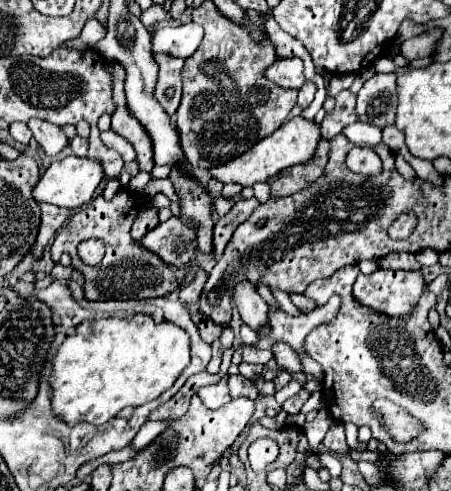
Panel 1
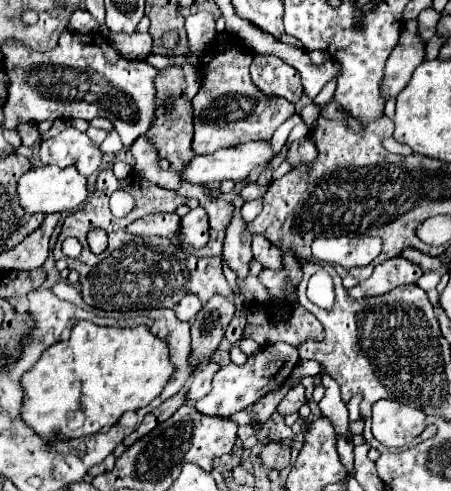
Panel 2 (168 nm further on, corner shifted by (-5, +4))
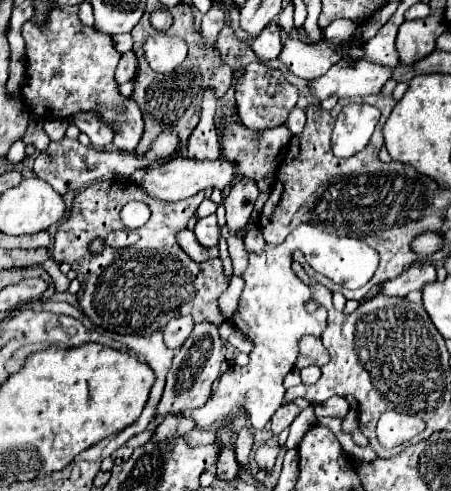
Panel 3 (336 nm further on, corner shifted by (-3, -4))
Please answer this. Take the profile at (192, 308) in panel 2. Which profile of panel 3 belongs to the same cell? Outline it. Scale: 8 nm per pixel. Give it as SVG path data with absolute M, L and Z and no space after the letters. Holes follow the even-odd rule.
M179 316L169 320L169 324L165 326L163 334L165 334L165 344L169 344L169 348L179 348L183 344L183 340L187 340L187 336L193 330L193 318L191 316Z

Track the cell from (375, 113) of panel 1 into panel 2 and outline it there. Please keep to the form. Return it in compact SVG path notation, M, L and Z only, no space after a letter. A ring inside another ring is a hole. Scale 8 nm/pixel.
M407 20L403 24L397 46L393 48L383 80L383 96L391 98L401 92L403 86L411 80L413 70L425 60L425 42L417 32L417 20Z

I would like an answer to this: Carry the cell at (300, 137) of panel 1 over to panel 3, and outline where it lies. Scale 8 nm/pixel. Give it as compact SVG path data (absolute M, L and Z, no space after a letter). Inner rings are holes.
M175 158L163 166L155 166L147 172L147 176L141 180L139 186L143 186L145 192L151 196L157 196L159 200L177 202L183 198L189 198L197 194L199 190L219 188L225 190L235 182L235 164L229 160L193 160L193 158Z

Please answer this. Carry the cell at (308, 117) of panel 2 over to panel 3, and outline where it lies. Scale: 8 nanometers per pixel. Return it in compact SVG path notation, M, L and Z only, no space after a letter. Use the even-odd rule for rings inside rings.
M293 108L293 112L289 114L289 120L285 122L285 126L291 128L291 134L299 134L299 132L305 128L305 122L307 122L305 110L301 110L301 108Z

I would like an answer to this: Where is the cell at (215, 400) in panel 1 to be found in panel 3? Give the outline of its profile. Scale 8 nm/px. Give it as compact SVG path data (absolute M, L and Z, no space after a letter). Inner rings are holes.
M267 244L261 254L249 254L249 266L243 274L245 288L231 322L253 342L253 350L249 354L251 360L247 366L229 366L229 370L221 374L219 384L215 392L211 392L209 400L191 412L197 426L211 428L213 424L229 422L235 420L237 414L243 414L253 430L263 430L283 404L283 378L295 366L299 338L305 334L321 336L327 324L325 308L319 308L313 314L303 308L303 304L311 300L311 292L307 284L291 270L291 262L293 256L289 256L289 250L283 248L283 244ZM267 258L273 258L273 274L263 274L269 272L265 270Z

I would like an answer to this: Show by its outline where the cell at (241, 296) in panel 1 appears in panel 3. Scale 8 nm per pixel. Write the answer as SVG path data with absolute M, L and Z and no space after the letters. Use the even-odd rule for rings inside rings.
M243 178L239 182L235 182L229 190L229 194L225 196L225 210L227 210L227 228L229 234L233 236L241 236L241 232L245 230L251 210L253 210L253 202L257 200L259 190L255 180L251 178Z

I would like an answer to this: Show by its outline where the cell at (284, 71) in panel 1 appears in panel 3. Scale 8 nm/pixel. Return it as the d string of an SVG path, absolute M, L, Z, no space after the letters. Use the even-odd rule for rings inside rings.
M253 62L245 66L245 76L235 88L235 102L241 122L251 130L265 130L275 128L287 122L289 112L297 106L299 92L293 84L285 80L285 74L281 70L275 70L263 62Z

